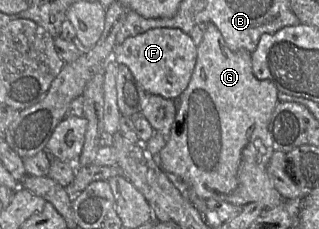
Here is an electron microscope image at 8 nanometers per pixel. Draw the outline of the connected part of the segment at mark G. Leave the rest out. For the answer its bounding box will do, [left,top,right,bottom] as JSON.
[157,23,285,210]

